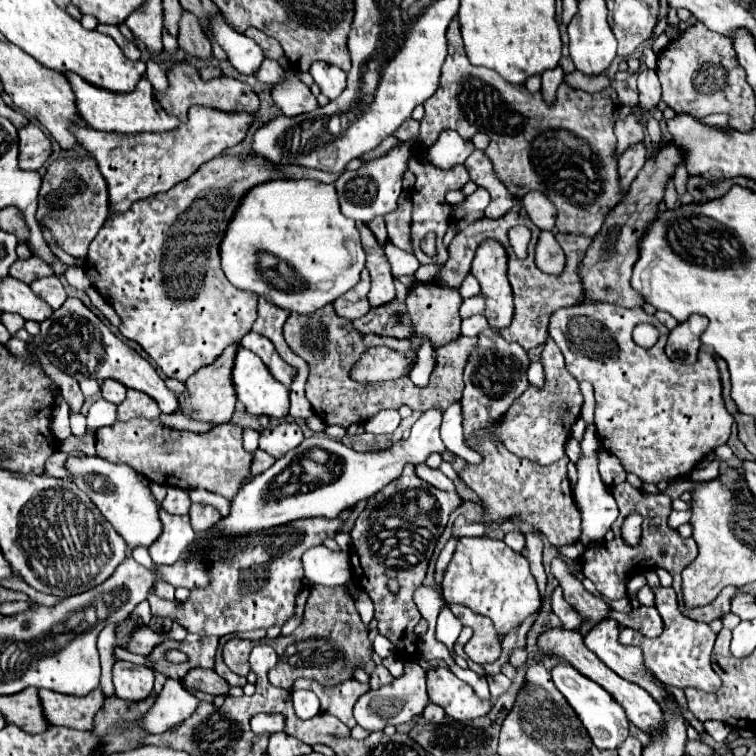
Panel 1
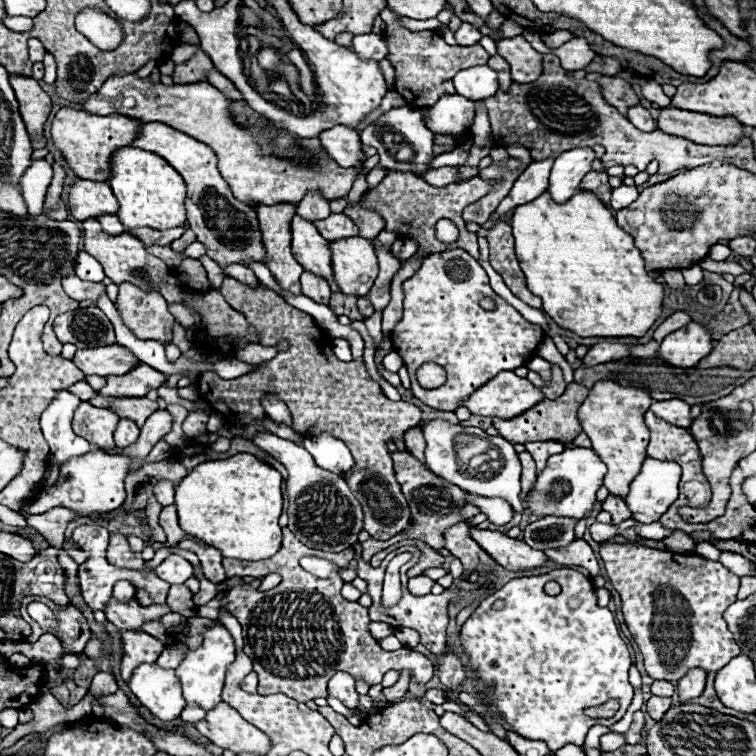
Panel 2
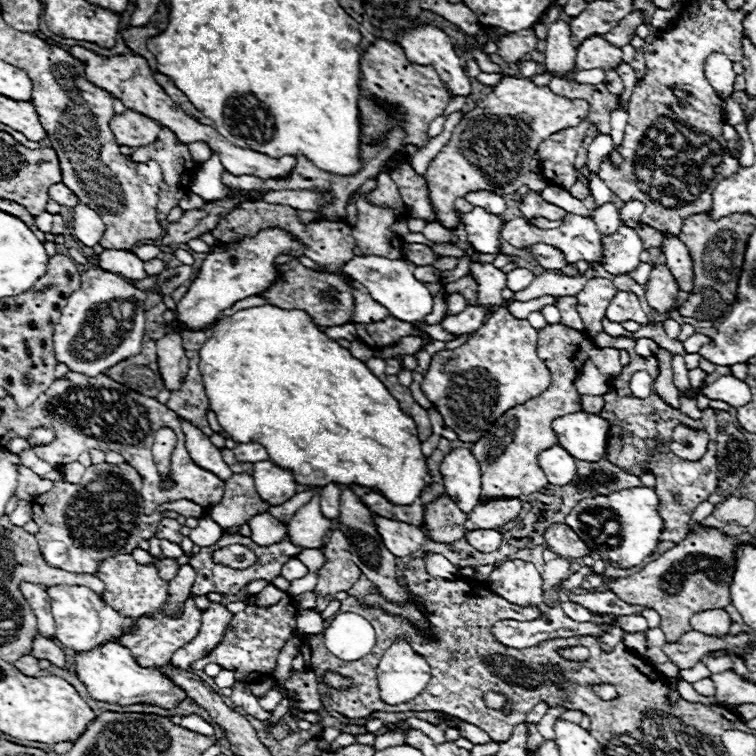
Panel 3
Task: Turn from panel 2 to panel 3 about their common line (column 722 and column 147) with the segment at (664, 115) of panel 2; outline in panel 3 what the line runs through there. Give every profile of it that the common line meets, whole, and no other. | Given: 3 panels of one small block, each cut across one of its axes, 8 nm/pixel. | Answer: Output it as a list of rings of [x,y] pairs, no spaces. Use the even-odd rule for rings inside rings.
[[[126,110],[124,114],[116,114],[112,118],[110,130],[120,146],[140,148],[156,142],[156,136],[162,128],[158,126],[156,120],[134,110]]]

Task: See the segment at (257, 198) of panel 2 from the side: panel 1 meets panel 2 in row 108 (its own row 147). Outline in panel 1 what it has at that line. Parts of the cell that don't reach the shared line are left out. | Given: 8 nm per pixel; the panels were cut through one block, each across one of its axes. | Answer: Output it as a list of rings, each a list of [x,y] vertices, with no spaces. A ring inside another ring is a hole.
[[[194,106],[188,112],[188,122],[180,124],[170,132],[160,134],[136,134],[122,136],[112,132],[100,132],[94,128],[74,126],[72,132],[78,142],[94,154],[102,176],[108,182],[110,212],[126,212],[132,202],[150,198],[160,192],[168,192],[178,182],[192,176],[204,162],[220,156],[226,148],[240,144],[250,126],[254,114],[248,112],[218,112],[216,108]]]

